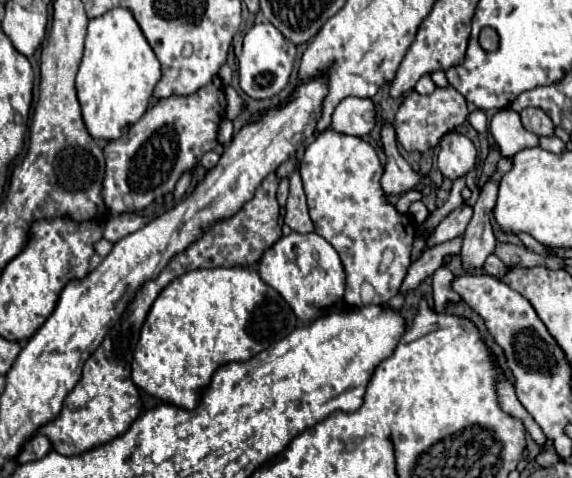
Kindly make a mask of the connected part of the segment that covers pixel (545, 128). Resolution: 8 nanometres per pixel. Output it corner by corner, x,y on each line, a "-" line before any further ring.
527,107
521,111
521,121
523,127
531,133
535,133
537,137
541,135
553,135
553,123
549,119
549,115
537,107

